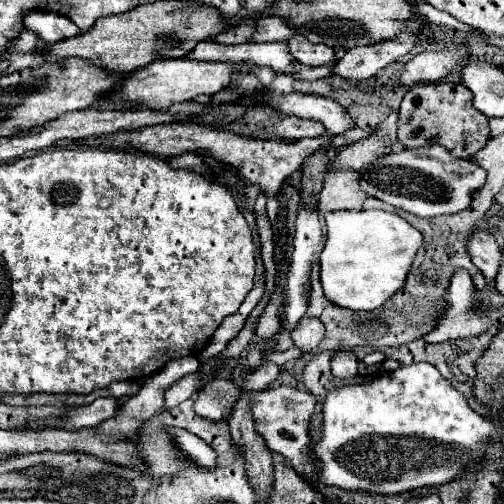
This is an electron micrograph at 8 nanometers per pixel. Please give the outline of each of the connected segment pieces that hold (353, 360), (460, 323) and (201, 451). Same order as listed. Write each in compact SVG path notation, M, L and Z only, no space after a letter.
M337 352L331 360L331 368L333 368L333 376L335 378L351 378L357 376L357 356L353 352Z
M457 270L451 278L449 292L447 292L447 310L443 318L439 320L439 326L425 334L425 342L447 342L455 338L467 338L467 336L479 336L487 332L491 326L491 320L483 310L475 310L473 296L477 288L471 280L471 276L463 270Z
M171 428L169 434L173 436L177 448L181 448L185 456L189 456L191 460L195 460L205 468L215 468L215 452L201 438L181 428Z

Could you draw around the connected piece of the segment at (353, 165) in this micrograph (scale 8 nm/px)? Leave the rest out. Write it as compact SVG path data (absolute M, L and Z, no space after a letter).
M367 136L355 144L339 148L337 164L343 166L345 170L361 170L365 164L369 164L377 156L383 156L389 152L393 152L393 148L389 144L385 144L383 140L379 140L375 136Z

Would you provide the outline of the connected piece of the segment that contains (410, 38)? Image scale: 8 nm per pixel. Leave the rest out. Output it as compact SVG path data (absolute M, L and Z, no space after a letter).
M403 32L397 36L397 40L387 40L371 46L357 46L345 52L345 56L335 64L333 72L335 76L341 76L351 82L361 82L373 78L379 70L383 70L387 64L399 60L411 48L417 44L417 38L413 32Z

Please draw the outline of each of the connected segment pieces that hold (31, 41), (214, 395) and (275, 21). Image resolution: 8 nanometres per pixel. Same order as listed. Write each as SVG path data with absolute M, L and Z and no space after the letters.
M21 30L19 38L13 42L13 46L7 50L7 54L15 54L15 52L33 52L37 48L37 36L29 30Z
M211 378L195 398L195 412L199 416L221 420L227 416L227 408L233 408L233 404L239 398L239 390L231 380L223 378Z
M259 18L257 20L257 30L253 34L253 42L275 42L275 40L287 40L291 34L295 34L295 30L287 24L287 20L283 18Z

